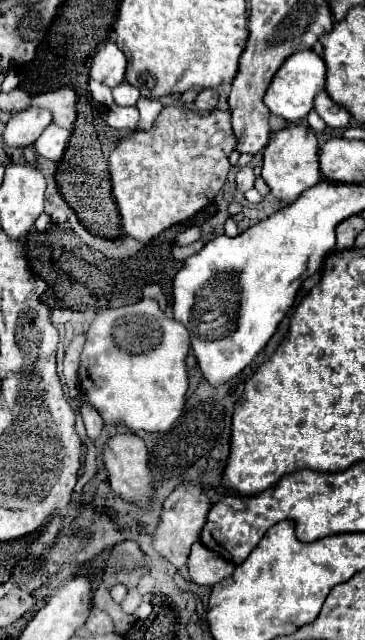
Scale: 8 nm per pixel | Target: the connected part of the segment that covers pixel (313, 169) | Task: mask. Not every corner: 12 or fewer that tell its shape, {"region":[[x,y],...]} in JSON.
{"region":[[302,125],[270,137],[262,179],[290,205],[320,183],[318,141]]}

